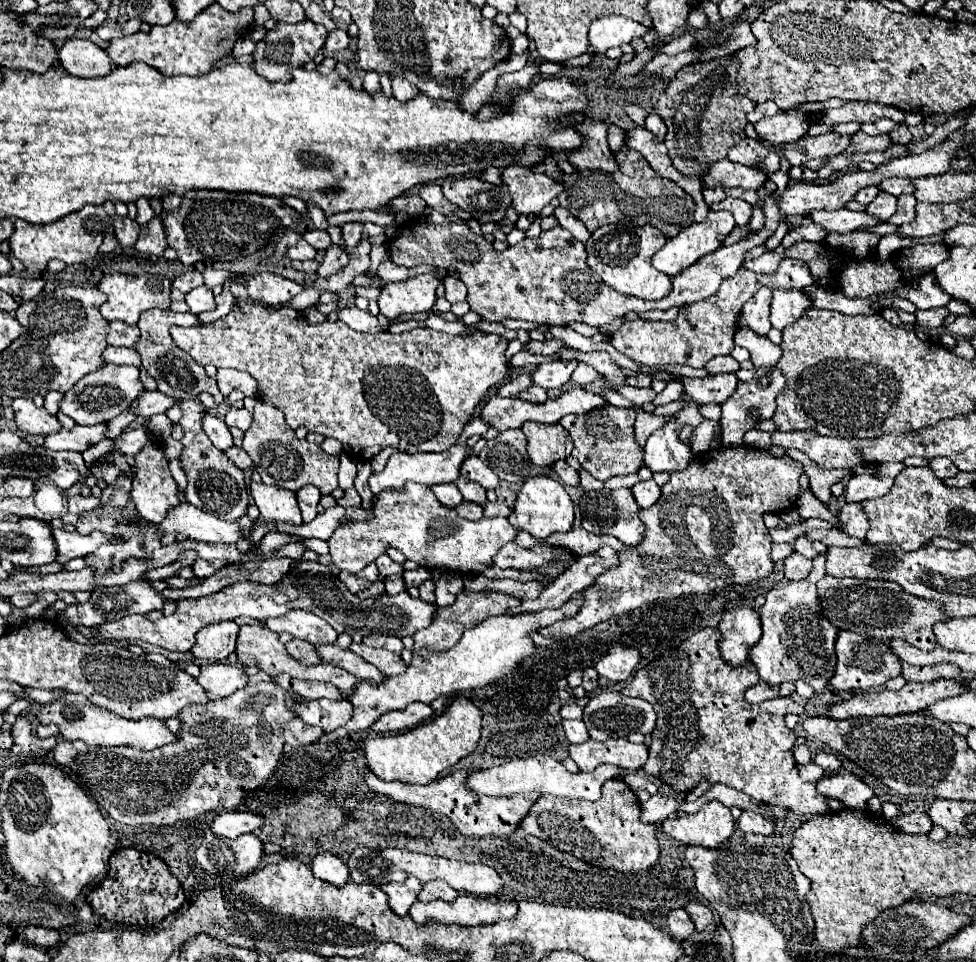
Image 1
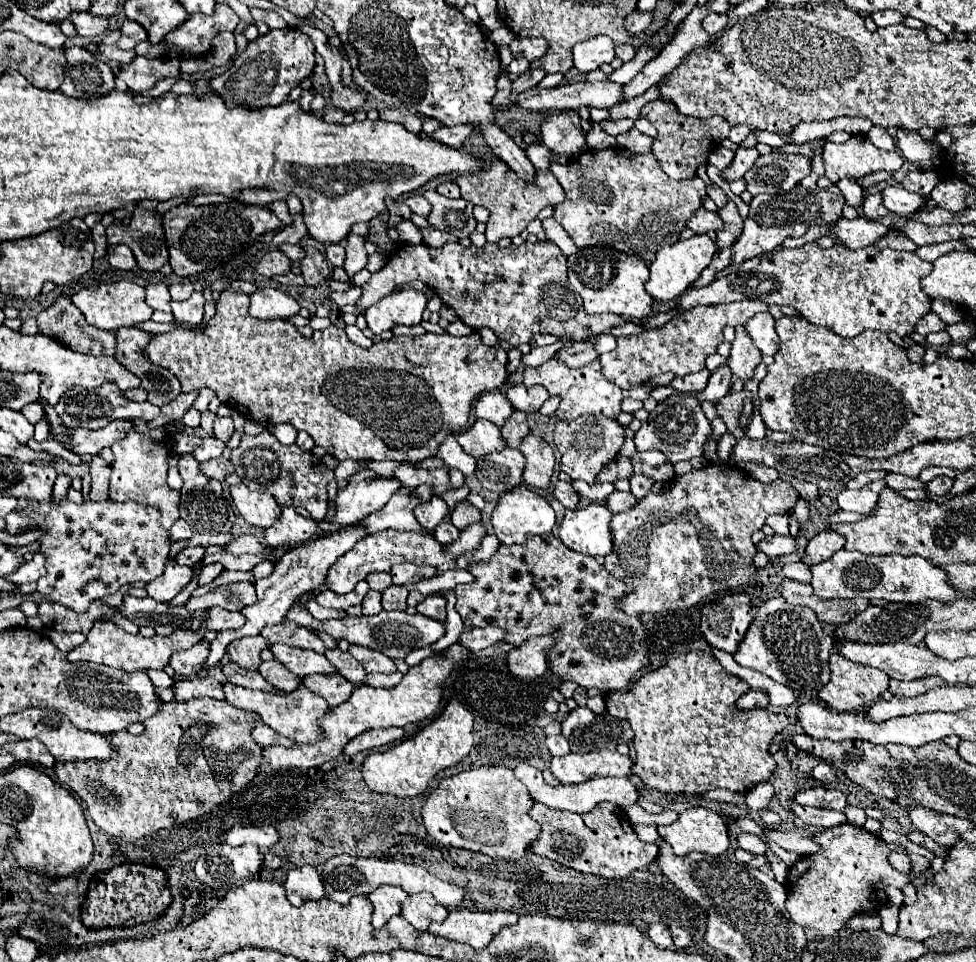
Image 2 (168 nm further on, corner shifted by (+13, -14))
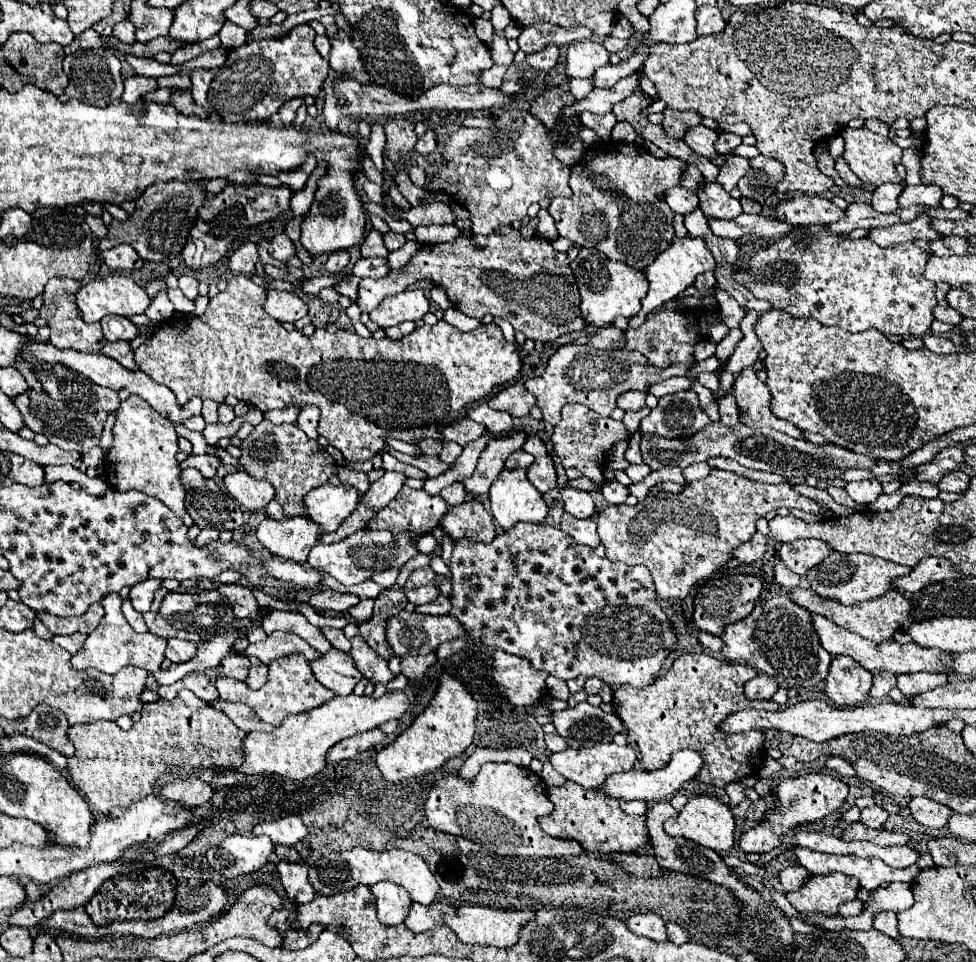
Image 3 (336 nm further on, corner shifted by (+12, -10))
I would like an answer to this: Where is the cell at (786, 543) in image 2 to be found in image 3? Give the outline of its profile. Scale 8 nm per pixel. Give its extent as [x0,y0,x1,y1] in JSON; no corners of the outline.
[734,532,768,564]

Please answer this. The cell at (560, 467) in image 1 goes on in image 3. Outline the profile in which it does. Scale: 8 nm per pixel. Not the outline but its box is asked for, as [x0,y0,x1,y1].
[560,486,594,518]

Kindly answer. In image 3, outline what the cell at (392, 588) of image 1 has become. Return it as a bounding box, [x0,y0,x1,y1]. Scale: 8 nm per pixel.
[348,598,374,620]

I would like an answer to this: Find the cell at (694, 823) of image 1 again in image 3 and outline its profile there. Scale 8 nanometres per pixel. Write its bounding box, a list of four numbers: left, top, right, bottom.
[664,796,734,852]

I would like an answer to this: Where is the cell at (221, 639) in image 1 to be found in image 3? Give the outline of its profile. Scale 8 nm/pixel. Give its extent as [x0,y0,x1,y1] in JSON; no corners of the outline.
[166,638,198,664]

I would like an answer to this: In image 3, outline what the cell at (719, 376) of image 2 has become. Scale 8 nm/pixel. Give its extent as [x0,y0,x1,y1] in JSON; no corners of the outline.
[716,328,742,376]

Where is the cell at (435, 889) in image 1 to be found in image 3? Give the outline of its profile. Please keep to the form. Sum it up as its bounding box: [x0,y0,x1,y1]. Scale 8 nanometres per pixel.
[404,902,452,932]

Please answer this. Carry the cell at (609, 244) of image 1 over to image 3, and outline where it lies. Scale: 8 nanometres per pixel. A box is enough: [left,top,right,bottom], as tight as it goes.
[570,248,648,326]

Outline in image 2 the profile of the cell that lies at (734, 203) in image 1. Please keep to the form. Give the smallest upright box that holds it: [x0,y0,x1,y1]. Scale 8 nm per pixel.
[687,206,723,234]

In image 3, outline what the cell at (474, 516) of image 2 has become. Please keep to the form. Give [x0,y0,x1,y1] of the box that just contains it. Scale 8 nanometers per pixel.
[440,500,496,542]

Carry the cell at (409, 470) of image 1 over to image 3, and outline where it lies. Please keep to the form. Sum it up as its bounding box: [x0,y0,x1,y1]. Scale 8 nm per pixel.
[304,482,360,532]

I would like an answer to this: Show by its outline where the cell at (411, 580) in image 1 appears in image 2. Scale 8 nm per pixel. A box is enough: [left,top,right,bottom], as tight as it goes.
[381,586,407,610]

